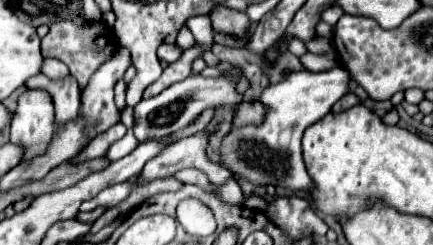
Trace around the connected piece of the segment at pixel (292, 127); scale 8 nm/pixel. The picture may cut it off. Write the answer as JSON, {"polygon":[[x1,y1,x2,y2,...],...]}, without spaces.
{"polygon":[[338,65,320,73,294,71,280,83,268,85,258,97,258,101,266,109,262,123,232,127,222,137,218,149,222,167,226,167,232,173,232,177,244,179,256,187,276,185,310,193,312,179,306,171,300,149,302,133,306,131,306,127,324,117,342,95,348,93,348,83,350,83,350,73]]}

